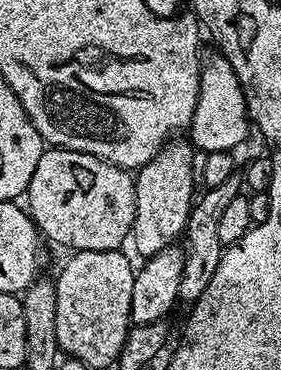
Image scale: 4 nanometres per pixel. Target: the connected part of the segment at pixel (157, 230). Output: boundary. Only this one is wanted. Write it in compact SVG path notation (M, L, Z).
M170 139L135 176L135 222L131 245L141 258L159 254L159 250L176 245L182 239L185 223L193 208L195 191L195 149L188 139Z

